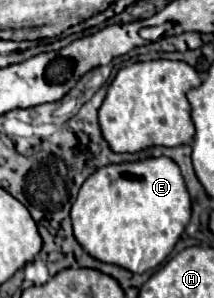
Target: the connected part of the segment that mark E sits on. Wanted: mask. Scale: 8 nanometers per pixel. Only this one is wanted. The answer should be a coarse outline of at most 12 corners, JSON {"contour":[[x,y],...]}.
{"contour":[[169,157],[107,165],[71,207],[83,249],[155,269],[191,217]]}

